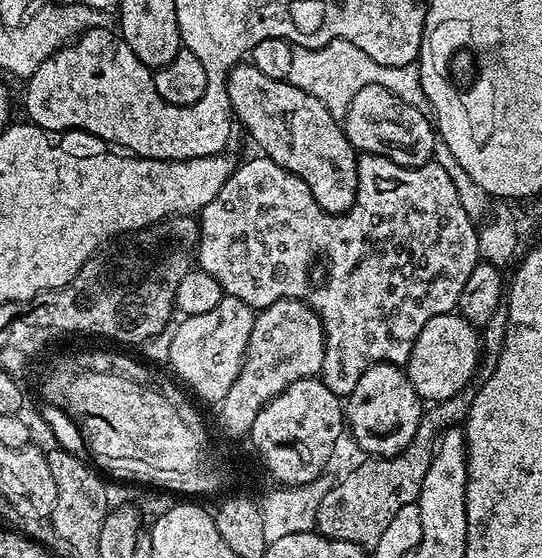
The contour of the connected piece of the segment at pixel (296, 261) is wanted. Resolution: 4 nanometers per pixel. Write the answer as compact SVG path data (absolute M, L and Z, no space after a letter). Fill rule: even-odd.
M360 153L357 158L359 193L356 200L346 214L330 214L320 208L317 200L313 200L311 189L305 180L301 180L293 172L281 168L281 164L277 164L272 158L258 157L251 158L248 162L240 161L236 165L235 171L229 176L229 180L225 180L221 192L217 192L215 199L209 204L205 204L205 208L199 211L197 215L199 224L198 269L209 272L209 276L213 276L213 280L217 280L217 284L221 284L226 297L241 300L256 311L263 310L266 306L281 301L282 298L294 298L295 301L304 302L310 306L311 311L319 317L323 325L325 360L321 380L325 384L325 388L329 388L329 392L346 396L353 392L353 388L357 388L357 380L361 380L361 376L370 366L376 366L378 362L406 363L421 328L425 328L425 324L429 324L429 320L433 320L433 316L450 314L458 307L461 288L465 288L465 280L469 280L469 272L473 272L473 268L481 260L478 252L479 230L476 223L466 215L465 209L462 208L457 196L457 188L450 180L448 172L445 172L445 168L439 167L433 160L423 166L402 166L391 158L386 158L384 154Z

